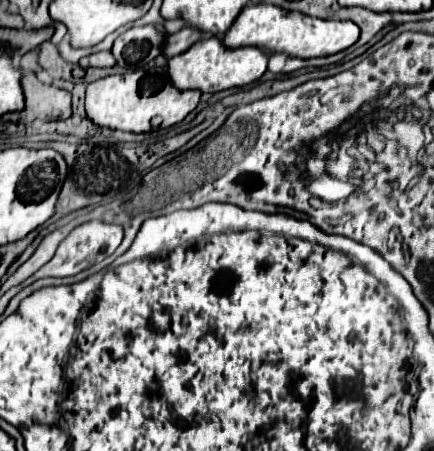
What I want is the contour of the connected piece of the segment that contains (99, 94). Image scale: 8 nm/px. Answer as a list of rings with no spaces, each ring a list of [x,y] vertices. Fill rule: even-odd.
[[[134,70],[126,74],[106,76],[86,86],[86,116],[96,126],[106,126],[112,130],[126,132],[150,132],[150,120],[154,116],[162,118],[160,128],[174,126],[182,122],[200,102],[198,90],[178,90],[166,76],[166,72],[146,72]]]

